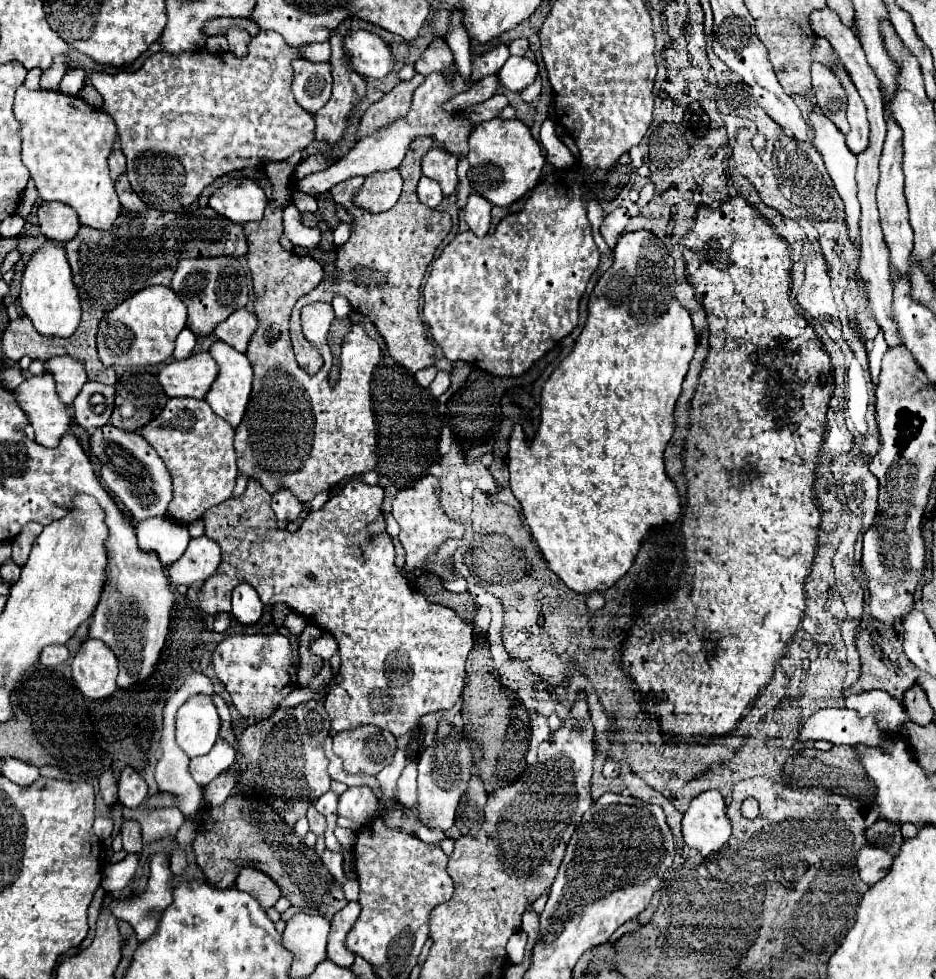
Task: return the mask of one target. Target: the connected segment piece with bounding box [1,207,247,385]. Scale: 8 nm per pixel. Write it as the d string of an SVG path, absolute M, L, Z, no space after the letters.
M193 207L193 209L185 209L179 213L165 213L165 211L157 211L157 209L149 209L143 213L121 213L113 227L107 231L97 231L91 227L81 227L77 231L77 235L65 243L67 249L67 259L73 271L73 283L79 289L79 299L81 299L81 323L77 327L77 331L63 339L63 337L47 337L41 335L39 331L35 331L31 319L27 315L21 315L19 319L11 321L7 331L1 337L1 347L3 347L3 355L11 361L19 361L21 357L31 357L31 359L41 359L47 361L51 357L57 355L71 355L75 359L79 359L81 363L85 363L87 369L87 377L89 381L101 381L107 385L115 385L116 373L113 367L105 367L99 357L97 357L97 347L95 347L95 335L97 335L97 325L103 319L103 315L107 315L111 309L115 309L119 303L123 303L125 299L129 299L131 295L135 295L137 291L151 287L151 285L169 285L171 283L171 275L175 273L175 267L181 259L199 259L199 257L243 257L247 253L247 239L241 231L239 225L235 225L229 219L223 219L223 215L215 213L211 207Z

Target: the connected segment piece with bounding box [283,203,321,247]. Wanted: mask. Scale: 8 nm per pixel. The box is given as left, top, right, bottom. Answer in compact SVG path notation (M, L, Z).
M293 203L283 209L283 235L299 247L317 247L321 239L319 229L309 229L301 223L301 213Z

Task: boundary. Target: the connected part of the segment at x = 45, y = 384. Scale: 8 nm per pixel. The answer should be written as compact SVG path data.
M31 375L13 395L35 429L35 441L43 447L57 447L61 435L69 429L71 411L59 401L53 375Z

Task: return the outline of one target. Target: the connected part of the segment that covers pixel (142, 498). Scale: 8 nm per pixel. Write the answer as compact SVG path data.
M103 425L99 429L93 429L89 445L91 455L97 457L101 465L101 479L107 483L109 491L117 495L123 505L133 513L133 519L137 523L167 513L167 505L171 501L171 475L161 457L147 441L141 439L139 433L129 433L113 425Z

